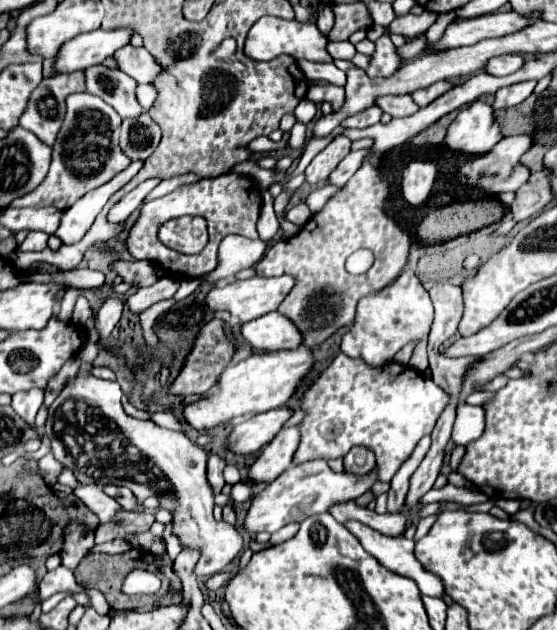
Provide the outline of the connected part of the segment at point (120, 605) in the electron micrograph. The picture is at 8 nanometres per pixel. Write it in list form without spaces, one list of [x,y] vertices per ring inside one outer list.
[[[132,549],[124,555],[90,555],[76,571],[76,581],[82,587],[96,587],[104,593],[112,609],[124,609],[122,583],[132,571],[132,563],[148,563],[154,569],[154,557],[148,551]]]

